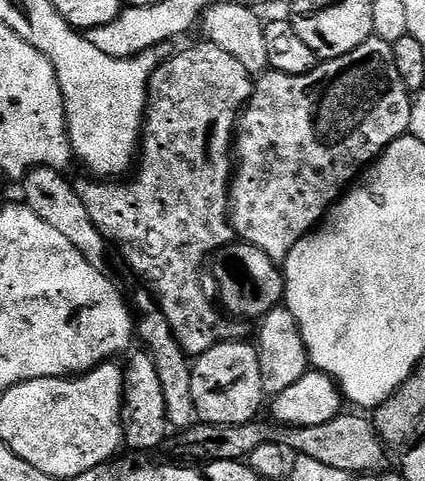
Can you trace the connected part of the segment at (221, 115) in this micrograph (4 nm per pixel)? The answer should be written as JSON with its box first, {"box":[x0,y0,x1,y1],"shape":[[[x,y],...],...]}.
{"box":[76,40,254,356],"shape":[[[201,40],[198,46],[189,46],[186,50],[184,47],[149,77],[145,121],[139,139],[139,157],[135,162],[137,175],[130,182],[94,180],[85,176],[82,182],[76,183],[79,200],[83,200],[95,228],[99,228],[106,243],[112,244],[115,250],[117,245],[122,260],[149,285],[148,293],[163,312],[167,324],[171,324],[175,340],[179,340],[190,356],[207,352],[207,348],[216,342],[242,337],[242,323],[237,320],[225,322],[226,315],[215,302],[213,307],[201,283],[201,269],[204,266],[206,269],[210,256],[235,238],[233,225],[229,222],[229,184],[235,169],[235,131],[237,119],[253,94],[254,85],[254,75],[249,74],[247,68],[235,60],[235,56],[223,52],[223,48],[215,43]]]}

